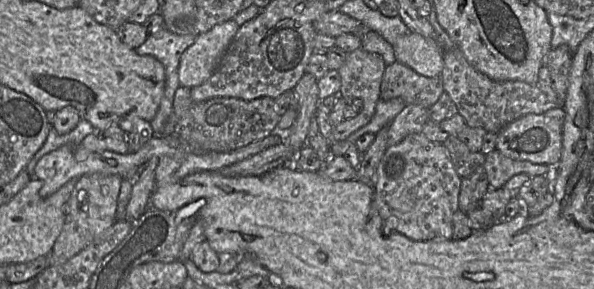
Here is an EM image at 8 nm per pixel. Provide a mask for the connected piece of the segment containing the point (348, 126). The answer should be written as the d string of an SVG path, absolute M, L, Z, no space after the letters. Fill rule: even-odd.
M363 48L356 49L348 53L344 65L338 70L341 78L339 97L344 99L347 104L359 98L363 101L363 109L356 117L344 120L332 129L333 142L346 140L351 134L367 125L372 119L377 102L380 99L380 87L386 64L381 55L365 51Z

